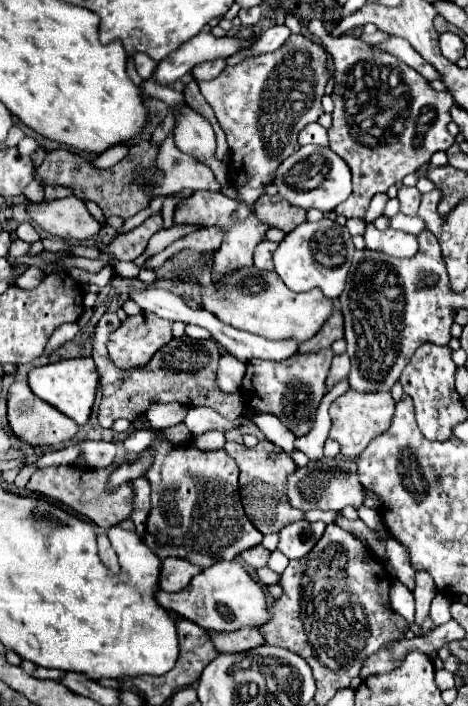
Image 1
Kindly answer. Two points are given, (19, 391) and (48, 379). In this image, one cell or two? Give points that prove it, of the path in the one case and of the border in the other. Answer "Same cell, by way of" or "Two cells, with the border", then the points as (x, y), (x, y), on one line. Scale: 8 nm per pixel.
Two cells, with the border (28, 381), (32, 392), (39, 399), (45, 400), (54, 408), (57, 408), (62, 414), (74, 420), (79, 427)

